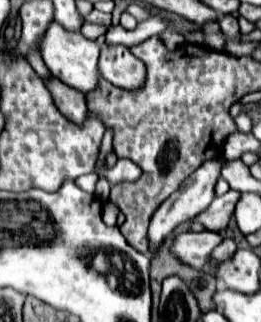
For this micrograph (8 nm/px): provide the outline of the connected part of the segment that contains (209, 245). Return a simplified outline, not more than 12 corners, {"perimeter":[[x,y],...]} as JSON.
{"perimeter":[[213,231],[175,235],[169,251],[183,265],[205,269],[221,243]]}

